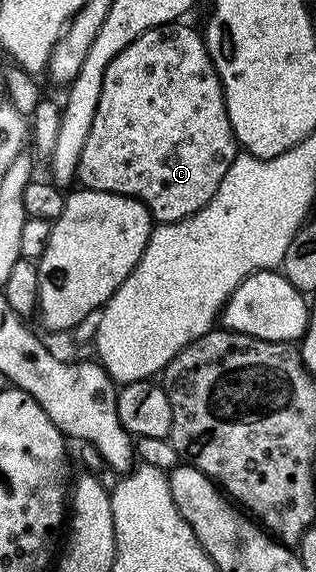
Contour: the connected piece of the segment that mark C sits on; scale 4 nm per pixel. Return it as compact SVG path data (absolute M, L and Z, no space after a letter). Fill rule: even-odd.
M174 23L171 25L160 25L157 29L148 29L139 39L135 39L107 67L103 75L103 87L99 91L99 107L95 107L95 123L91 123L91 131L87 131L87 143L83 143L83 155L79 155L79 167L77 168L77 181L86 189L95 191L107 191L108 193L118 193L134 197L136 201L141 201L149 209L154 222L166 225L187 219L195 215L219 191L219 183L223 183L223 175L227 175L227 167L237 158L239 146L237 137L233 134L231 123L227 119L227 107L225 106L225 96L219 75L209 58L209 52L205 46L205 38L200 32L197 33L185 23Z

